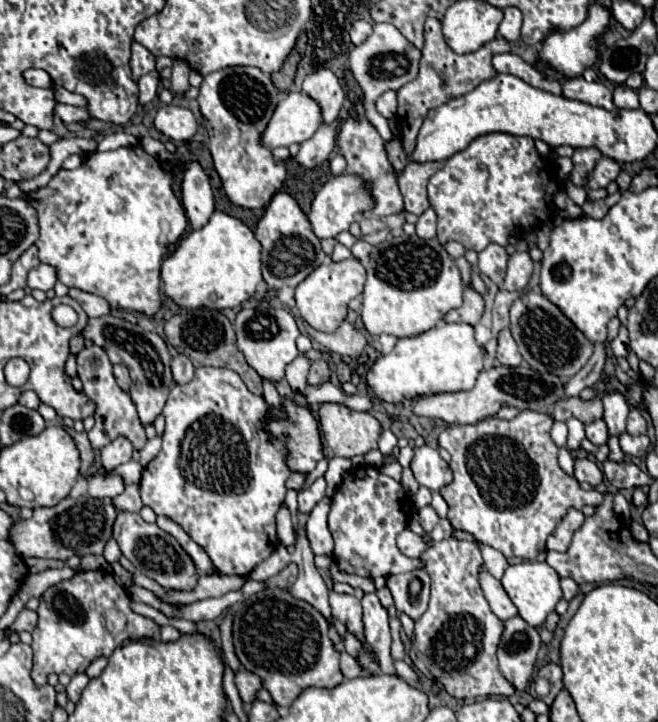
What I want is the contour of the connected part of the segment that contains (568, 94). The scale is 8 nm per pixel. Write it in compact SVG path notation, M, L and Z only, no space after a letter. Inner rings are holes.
M571 78L563 82L563 88L565 88L563 92L565 98L573 98L573 100L579 100L591 106L601 106L605 110L615 108L611 90L601 82L587 82L583 78Z

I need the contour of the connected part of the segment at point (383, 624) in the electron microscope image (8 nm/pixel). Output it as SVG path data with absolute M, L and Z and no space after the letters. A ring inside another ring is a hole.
M365 594L361 606L363 606L365 638L369 640L369 644L373 644L373 648L377 648L381 672L389 676L397 676L391 658L391 632L389 632L387 608L381 606L377 594Z

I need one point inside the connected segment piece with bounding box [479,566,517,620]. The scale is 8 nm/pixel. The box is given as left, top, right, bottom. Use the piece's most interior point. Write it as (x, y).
(501, 605)

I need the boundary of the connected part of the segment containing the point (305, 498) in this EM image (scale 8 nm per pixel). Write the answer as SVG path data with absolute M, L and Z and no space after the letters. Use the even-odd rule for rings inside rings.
M317 478L309 488L299 492L299 512L311 512L325 494L325 478Z

